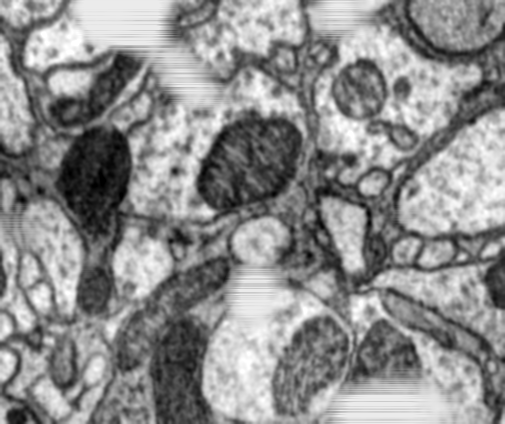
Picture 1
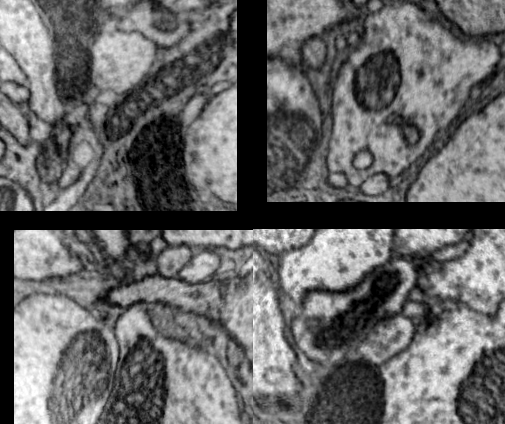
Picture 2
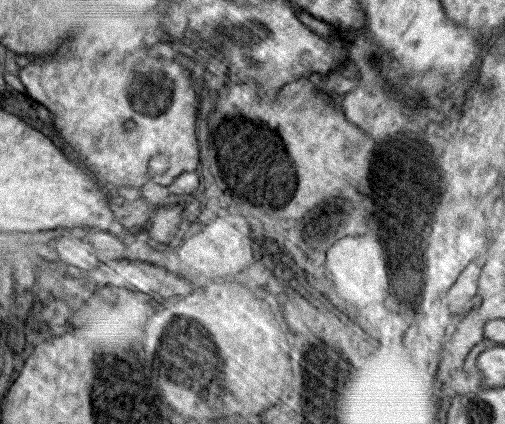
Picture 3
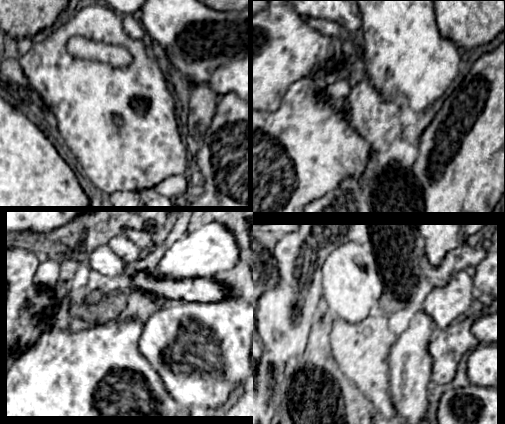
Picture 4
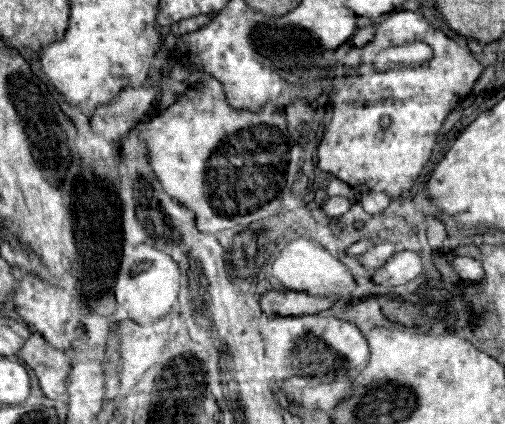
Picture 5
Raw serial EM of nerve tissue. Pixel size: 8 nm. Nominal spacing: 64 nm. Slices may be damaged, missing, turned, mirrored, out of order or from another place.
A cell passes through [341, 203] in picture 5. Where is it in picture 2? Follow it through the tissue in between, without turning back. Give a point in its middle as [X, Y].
[376, 185]

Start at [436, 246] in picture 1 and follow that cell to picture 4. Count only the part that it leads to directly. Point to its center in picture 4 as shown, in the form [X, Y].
[102, 260]

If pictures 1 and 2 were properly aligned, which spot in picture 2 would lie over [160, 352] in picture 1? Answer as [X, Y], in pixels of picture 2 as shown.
[139, 139]

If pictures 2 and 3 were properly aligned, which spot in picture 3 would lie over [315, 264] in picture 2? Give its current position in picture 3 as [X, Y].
[442, 40]

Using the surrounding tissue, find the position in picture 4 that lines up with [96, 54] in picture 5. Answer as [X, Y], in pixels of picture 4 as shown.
[409, 58]

